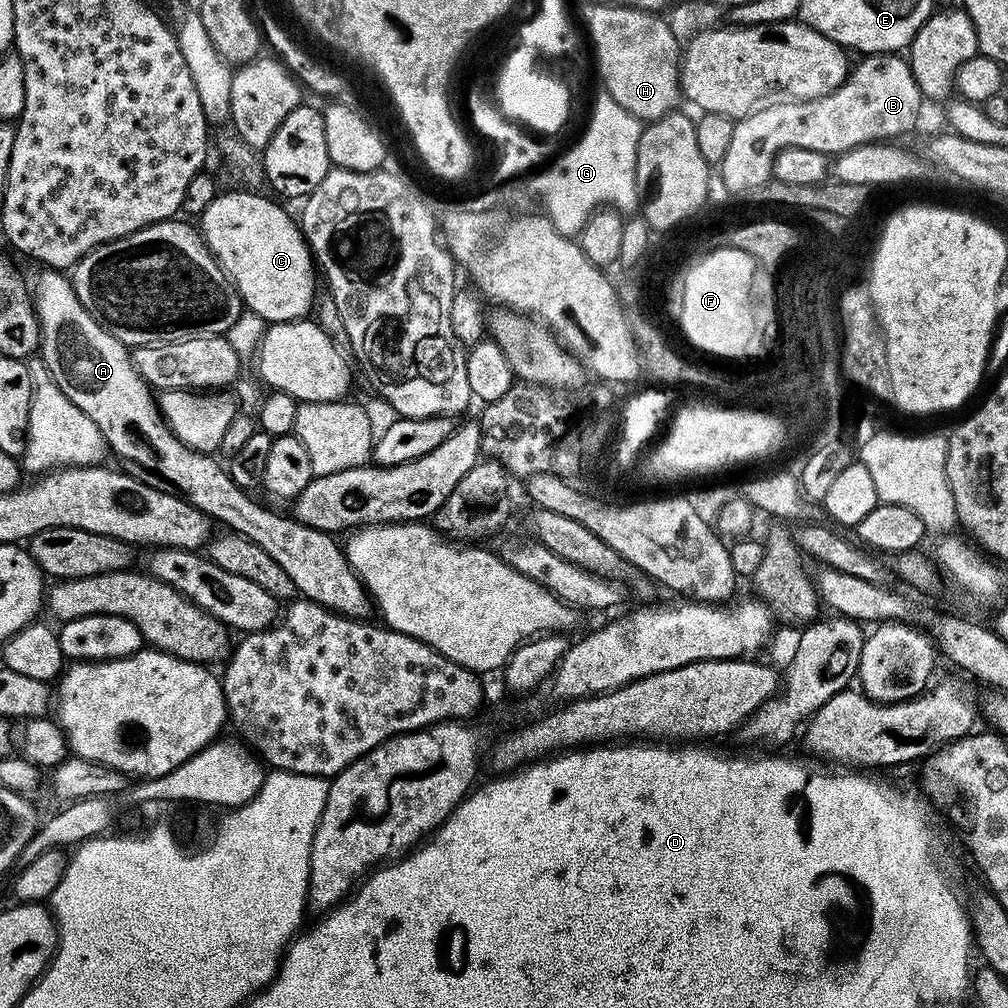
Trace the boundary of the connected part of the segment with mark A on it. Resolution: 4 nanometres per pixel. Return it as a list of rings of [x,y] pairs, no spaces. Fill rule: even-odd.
[[[40,270],[36,281],[31,281],[30,291],[40,328],[38,356],[44,360],[48,375],[54,378],[62,394],[66,394],[66,398],[70,398],[70,402],[74,402],[74,406],[78,406],[78,410],[82,410],[82,414],[86,414],[86,418],[90,418],[90,422],[98,426],[98,430],[104,436],[105,445],[111,451],[113,448],[126,463],[136,467],[134,472],[139,479],[149,484],[151,488],[179,494],[190,506],[196,507],[198,511],[208,516],[210,521],[217,525],[224,524],[220,526],[262,546],[262,550],[266,550],[266,554],[270,554],[270,558],[274,558],[274,562],[278,562],[278,566],[282,566],[282,570],[290,574],[297,593],[303,599],[313,600],[328,611],[339,612],[340,615],[349,618],[367,617],[364,615],[368,612],[368,604],[370,608],[368,589],[361,584],[360,577],[349,568],[337,537],[306,526],[291,515],[278,516],[270,509],[263,508],[258,501],[248,497],[250,495],[245,489],[235,484],[223,467],[220,469],[215,455],[196,452],[182,443],[160,415],[153,389],[132,363],[132,353],[128,345],[114,338],[114,334],[110,334],[89,314],[86,306],[82,306],[71,279],[63,271]]]

